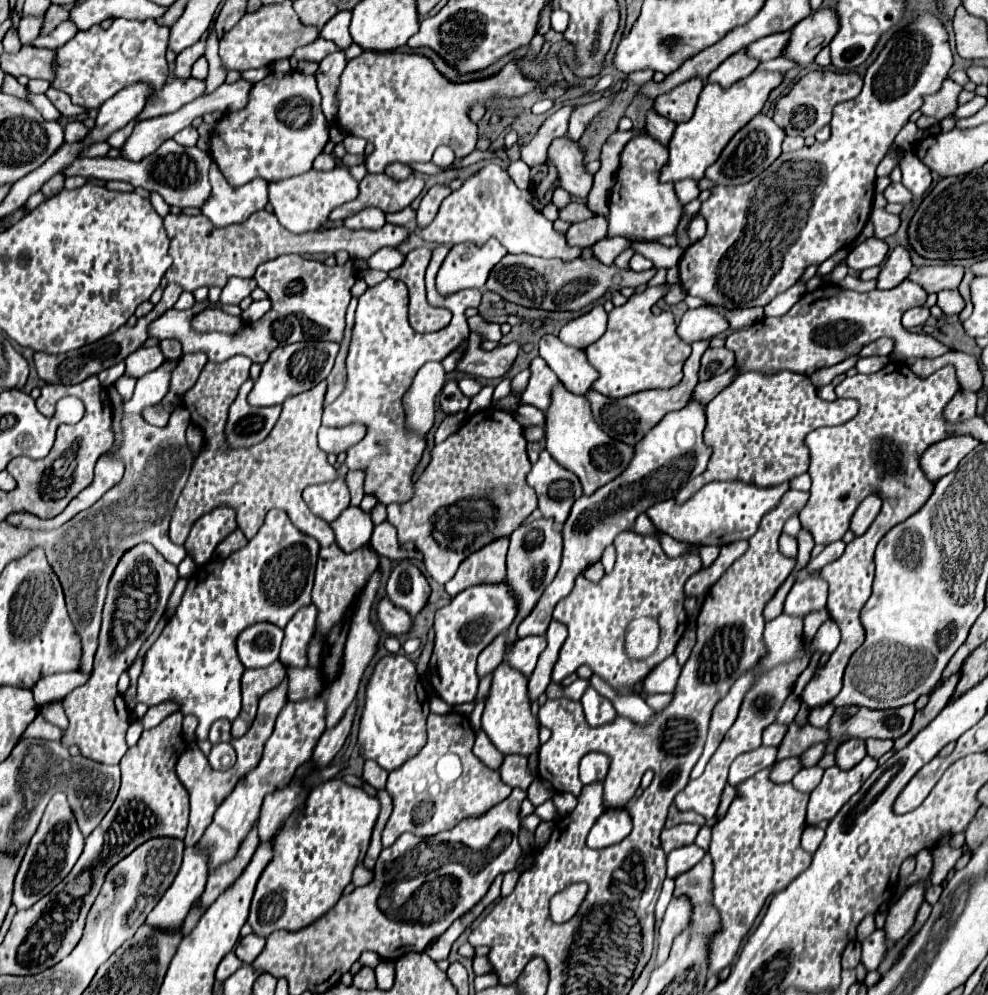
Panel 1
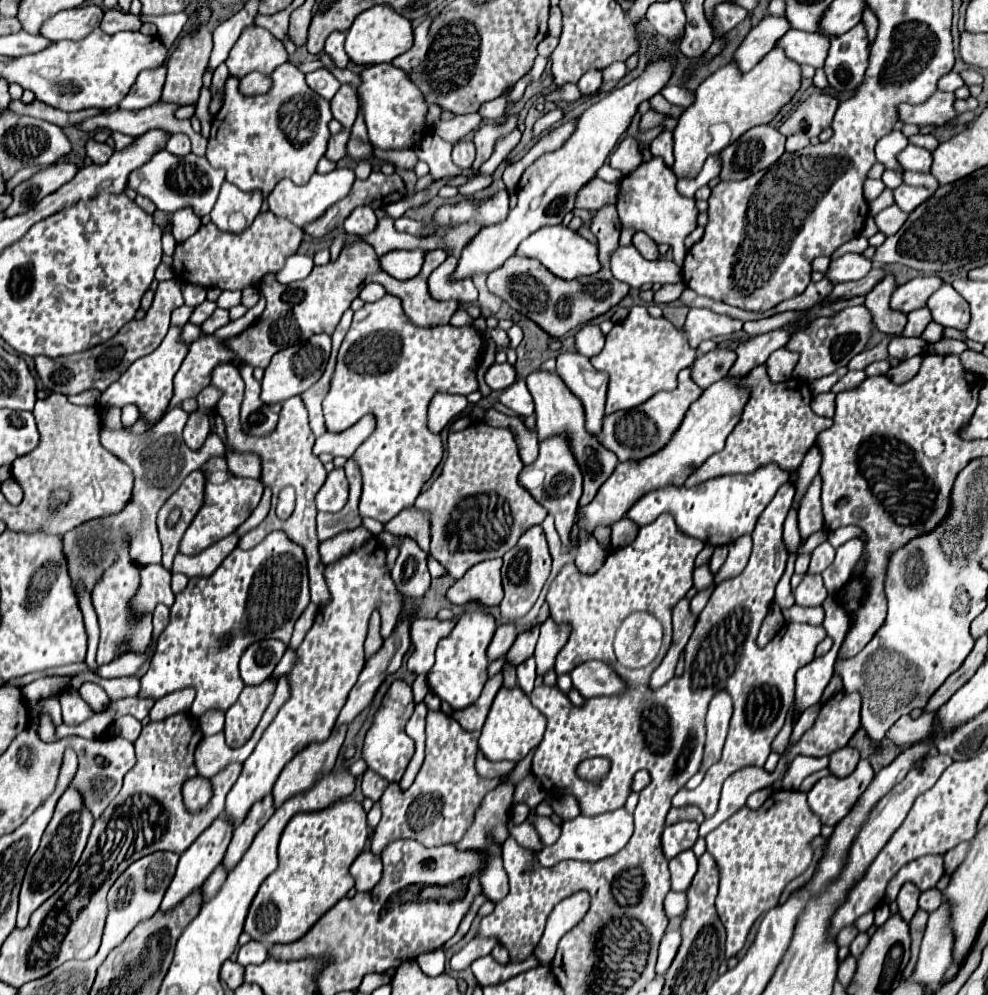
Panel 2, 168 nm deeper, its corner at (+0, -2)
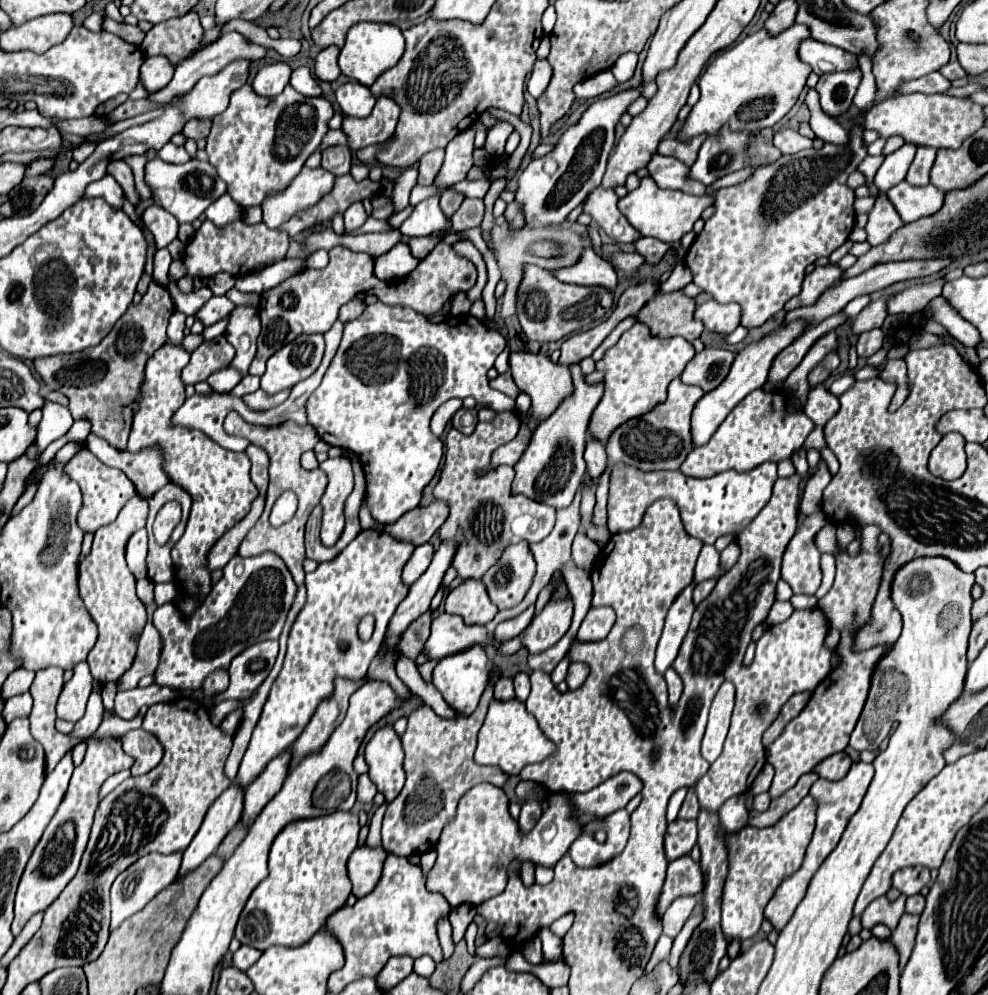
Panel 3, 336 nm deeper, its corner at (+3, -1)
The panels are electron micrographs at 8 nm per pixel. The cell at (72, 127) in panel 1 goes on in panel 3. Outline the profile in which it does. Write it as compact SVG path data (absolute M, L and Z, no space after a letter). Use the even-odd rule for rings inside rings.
M113 159L113 161L109 161L109 165L107 165L107 173L111 173L111 175L119 181L119 185L121 185L123 191L125 191L125 195L127 195L129 201L135 205L135 203L139 201L139 195L135 193L135 187L133 187L131 167L129 167L127 163L123 163L123 161Z

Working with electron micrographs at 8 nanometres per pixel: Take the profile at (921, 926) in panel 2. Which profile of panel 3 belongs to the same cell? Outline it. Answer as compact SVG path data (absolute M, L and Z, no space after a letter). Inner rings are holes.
M905 913L901 917L897 929L891 933L891 941L895 941L895 947L899 949L899 955L901 955L901 967L905 967L905 963L907 963L911 951L913 951L917 925L919 925L919 917Z

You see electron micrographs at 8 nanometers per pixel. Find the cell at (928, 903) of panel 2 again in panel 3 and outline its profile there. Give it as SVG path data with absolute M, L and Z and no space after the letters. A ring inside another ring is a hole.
M921 893L907 897L907 907L905 907L905 911L907 911L907 913L921 915L921 913L923 913L923 909L925 909L925 897L923 897Z

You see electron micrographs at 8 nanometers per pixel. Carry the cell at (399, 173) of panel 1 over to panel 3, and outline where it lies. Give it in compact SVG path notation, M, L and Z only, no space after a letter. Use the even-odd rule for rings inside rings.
M333 129L327 133L327 137L323 139L323 145L319 149L331 147L331 145L349 145L349 137L347 133L343 133L343 129Z

